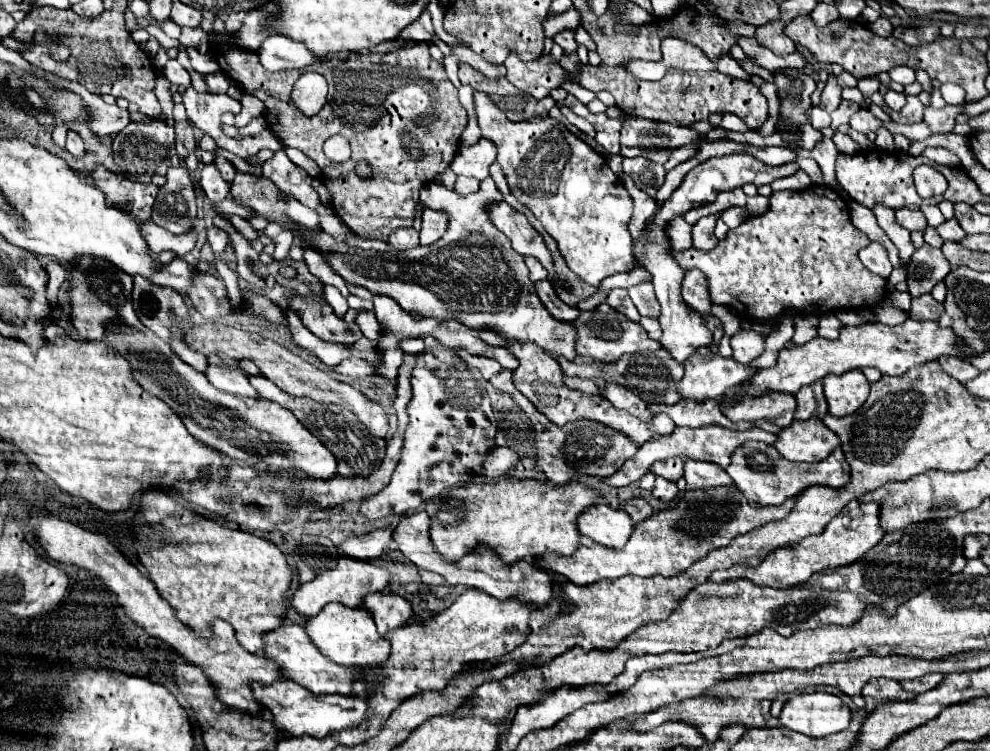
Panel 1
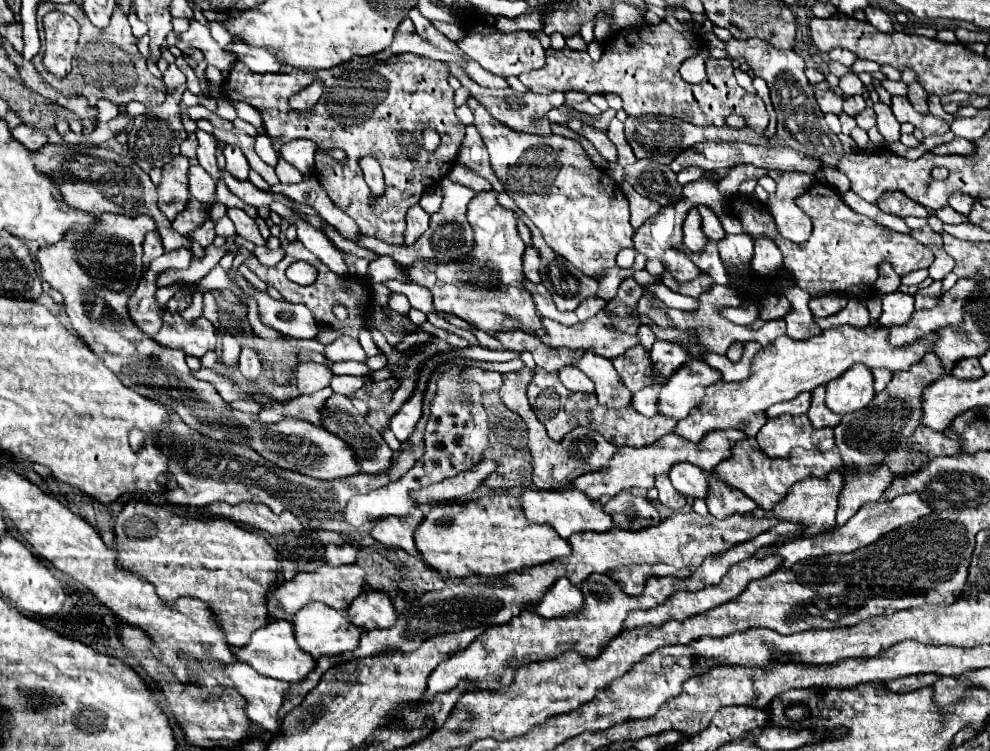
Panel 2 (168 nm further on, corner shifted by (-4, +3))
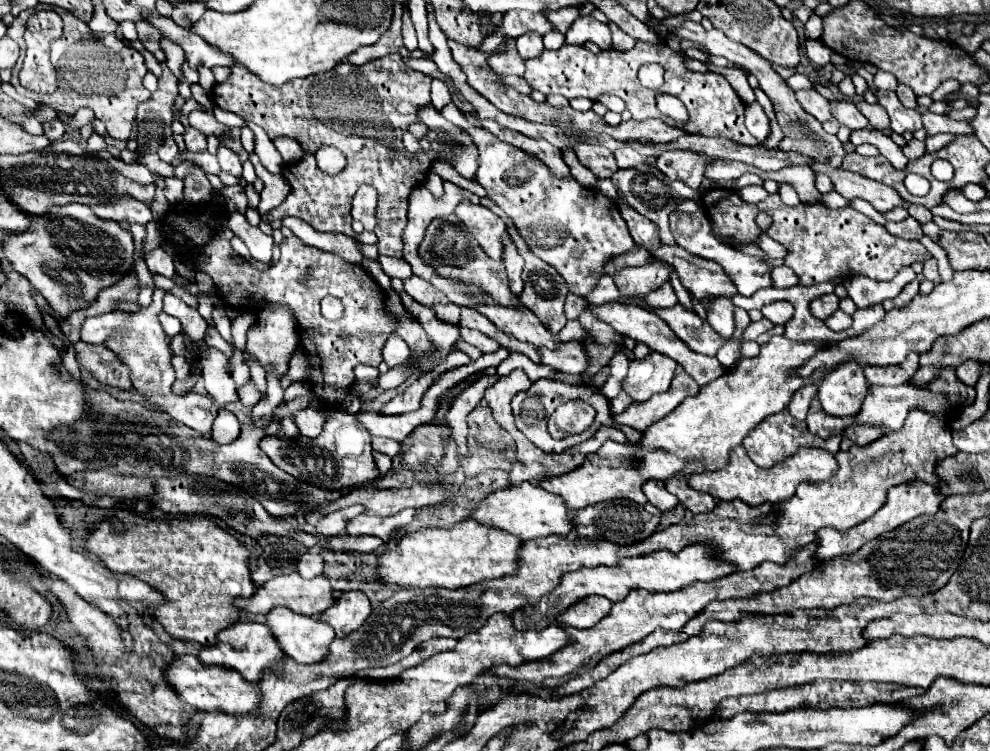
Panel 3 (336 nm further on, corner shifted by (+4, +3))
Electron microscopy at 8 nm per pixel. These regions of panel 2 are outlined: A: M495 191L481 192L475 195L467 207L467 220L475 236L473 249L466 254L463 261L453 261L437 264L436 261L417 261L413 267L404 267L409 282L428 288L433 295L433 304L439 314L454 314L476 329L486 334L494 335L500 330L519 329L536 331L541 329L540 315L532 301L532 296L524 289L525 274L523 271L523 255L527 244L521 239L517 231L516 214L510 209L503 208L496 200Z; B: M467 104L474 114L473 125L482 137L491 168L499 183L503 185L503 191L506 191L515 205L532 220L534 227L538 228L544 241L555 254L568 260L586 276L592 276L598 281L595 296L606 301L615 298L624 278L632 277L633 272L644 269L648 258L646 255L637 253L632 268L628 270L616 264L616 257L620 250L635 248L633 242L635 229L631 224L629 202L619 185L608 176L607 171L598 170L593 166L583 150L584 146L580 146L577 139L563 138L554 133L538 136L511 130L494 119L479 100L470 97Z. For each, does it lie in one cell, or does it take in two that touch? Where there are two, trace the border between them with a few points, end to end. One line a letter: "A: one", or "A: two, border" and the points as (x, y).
A: one
B: one

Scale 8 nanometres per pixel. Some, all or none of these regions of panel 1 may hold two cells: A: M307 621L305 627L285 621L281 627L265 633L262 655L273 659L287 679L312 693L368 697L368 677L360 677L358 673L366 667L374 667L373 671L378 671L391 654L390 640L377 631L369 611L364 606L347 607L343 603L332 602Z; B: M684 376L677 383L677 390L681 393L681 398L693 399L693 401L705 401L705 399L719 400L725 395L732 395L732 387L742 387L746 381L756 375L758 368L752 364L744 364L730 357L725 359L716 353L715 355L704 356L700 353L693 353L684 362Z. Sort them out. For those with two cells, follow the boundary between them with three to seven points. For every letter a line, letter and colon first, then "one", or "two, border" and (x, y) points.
A: two, border (305, 627), (304, 629), (308, 637), (329, 659), (340, 665), (357, 665), (363, 669)
B: one

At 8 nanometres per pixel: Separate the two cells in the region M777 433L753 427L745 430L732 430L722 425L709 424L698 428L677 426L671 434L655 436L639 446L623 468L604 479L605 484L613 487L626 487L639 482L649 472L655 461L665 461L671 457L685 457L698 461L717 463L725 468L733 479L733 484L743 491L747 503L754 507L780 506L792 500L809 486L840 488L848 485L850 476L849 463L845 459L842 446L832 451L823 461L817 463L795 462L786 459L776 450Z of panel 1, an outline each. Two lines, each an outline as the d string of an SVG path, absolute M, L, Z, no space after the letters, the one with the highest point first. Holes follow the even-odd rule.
M709 424L703 425L698 428L692 428L688 426L677 426L671 434L664 436L655 436L648 442L639 446L639 449L635 452L627 462L624 463L623 468L616 471L614 475L604 479L605 484L613 487L626 487L631 483L639 482L642 476L649 472L650 467L655 461L665 461L671 457L685 457L698 461L708 461L711 463L717 463L717 466L722 468L728 467L730 463L732 453L737 447L743 445L747 441L764 442L767 444L775 444L777 441L777 433L769 433L764 429L753 427L745 430L732 430L722 425Z
M747 441L732 453L726 473L733 479L733 484L743 491L747 503L754 507L780 506L792 500L809 486L840 488L848 485L850 476L849 463L845 459L842 446L832 451L823 461L817 463L795 462L786 459L776 450L775 444Z

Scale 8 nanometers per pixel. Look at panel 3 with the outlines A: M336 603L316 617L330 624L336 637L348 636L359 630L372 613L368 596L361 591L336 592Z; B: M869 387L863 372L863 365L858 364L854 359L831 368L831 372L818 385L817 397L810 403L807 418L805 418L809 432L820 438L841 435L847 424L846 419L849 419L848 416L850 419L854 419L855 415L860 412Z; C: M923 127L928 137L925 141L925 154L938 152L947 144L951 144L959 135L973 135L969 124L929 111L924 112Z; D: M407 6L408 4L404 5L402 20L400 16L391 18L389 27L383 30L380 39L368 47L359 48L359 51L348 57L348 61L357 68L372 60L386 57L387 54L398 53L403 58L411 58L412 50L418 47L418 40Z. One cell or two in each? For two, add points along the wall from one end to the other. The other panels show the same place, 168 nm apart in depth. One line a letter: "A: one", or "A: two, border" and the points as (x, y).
A: one
B: two, border (817, 397), (820, 406), (830, 415), (846, 418)
C: two, border (956, 136), (945, 132), (928, 137)
D: two, border (402, 20), (401, 41), (411, 51)

